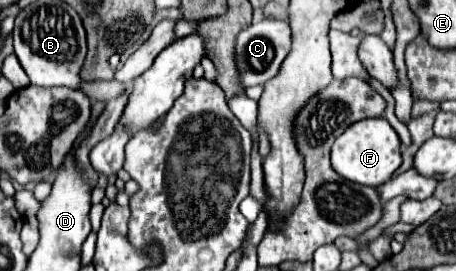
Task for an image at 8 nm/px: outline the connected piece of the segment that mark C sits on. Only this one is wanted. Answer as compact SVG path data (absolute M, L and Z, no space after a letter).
M274 19L252 21L246 29L242 29L238 33L236 43L234 43L240 83L244 87L264 85L268 79L272 79L278 73L280 63L284 61L288 49L290 49L290 25L288 25L288 21L274 21Z

